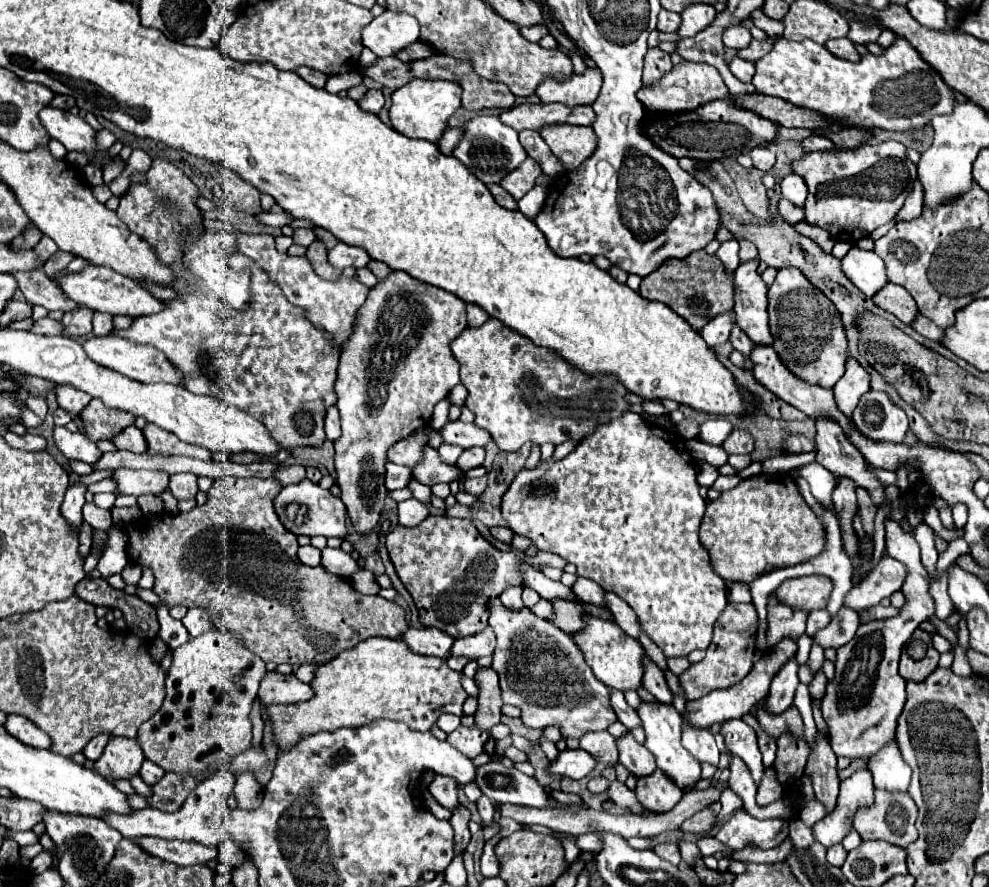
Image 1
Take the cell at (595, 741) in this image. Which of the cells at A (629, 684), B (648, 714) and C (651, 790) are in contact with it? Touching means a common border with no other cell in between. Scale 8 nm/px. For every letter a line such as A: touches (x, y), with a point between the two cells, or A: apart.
A: apart
B: apart
C: apart

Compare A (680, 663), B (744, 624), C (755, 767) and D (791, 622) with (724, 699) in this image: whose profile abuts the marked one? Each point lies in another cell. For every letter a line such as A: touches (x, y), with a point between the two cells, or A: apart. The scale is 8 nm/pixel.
A: apart
B: touches (726, 687)
C: touches (731, 719)
D: touches (780, 641)

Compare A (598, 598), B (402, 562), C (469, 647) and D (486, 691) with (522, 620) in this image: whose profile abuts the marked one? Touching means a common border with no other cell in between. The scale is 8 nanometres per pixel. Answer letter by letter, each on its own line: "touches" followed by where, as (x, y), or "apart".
A: apart
B: touches (489, 608)
C: touches (495, 638)
D: touches (499, 683)

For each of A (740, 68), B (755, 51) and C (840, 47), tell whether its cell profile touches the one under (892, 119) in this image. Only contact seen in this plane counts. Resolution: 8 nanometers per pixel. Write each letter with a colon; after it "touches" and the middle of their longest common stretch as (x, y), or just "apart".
A: touches (755, 71)
B: touches (767, 52)
C: touches (839, 56)

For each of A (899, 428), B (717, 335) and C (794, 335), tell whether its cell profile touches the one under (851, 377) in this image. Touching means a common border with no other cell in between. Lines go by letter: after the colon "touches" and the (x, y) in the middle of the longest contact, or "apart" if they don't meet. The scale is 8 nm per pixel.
A: touches (857, 404)
B: apart
C: touches (843, 372)

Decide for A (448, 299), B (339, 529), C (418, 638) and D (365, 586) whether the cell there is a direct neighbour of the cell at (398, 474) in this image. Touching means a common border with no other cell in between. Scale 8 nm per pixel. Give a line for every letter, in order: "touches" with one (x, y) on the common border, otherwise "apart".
A: touches (384, 477)
B: apart
C: apart
D: apart

